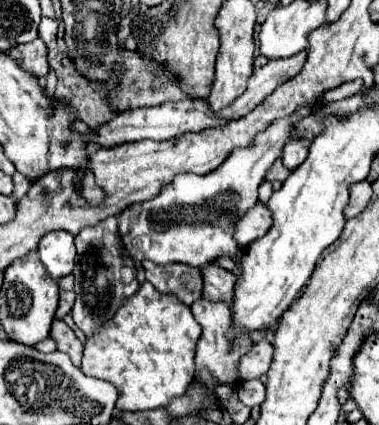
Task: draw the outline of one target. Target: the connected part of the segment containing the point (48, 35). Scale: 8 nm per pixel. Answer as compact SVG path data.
M43 17L43 19L41 19L41 25L39 25L39 37L45 41L45 45L47 45L49 49L55 49L57 19L47 19L47 17Z

